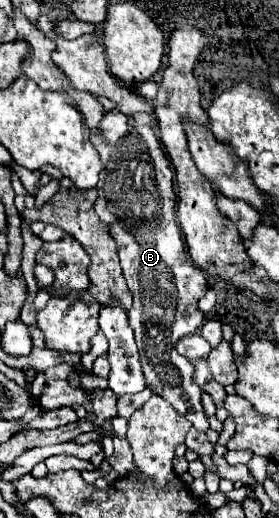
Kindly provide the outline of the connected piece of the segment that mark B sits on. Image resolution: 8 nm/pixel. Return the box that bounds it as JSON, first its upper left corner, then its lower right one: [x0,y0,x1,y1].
[93,110,209,432]

